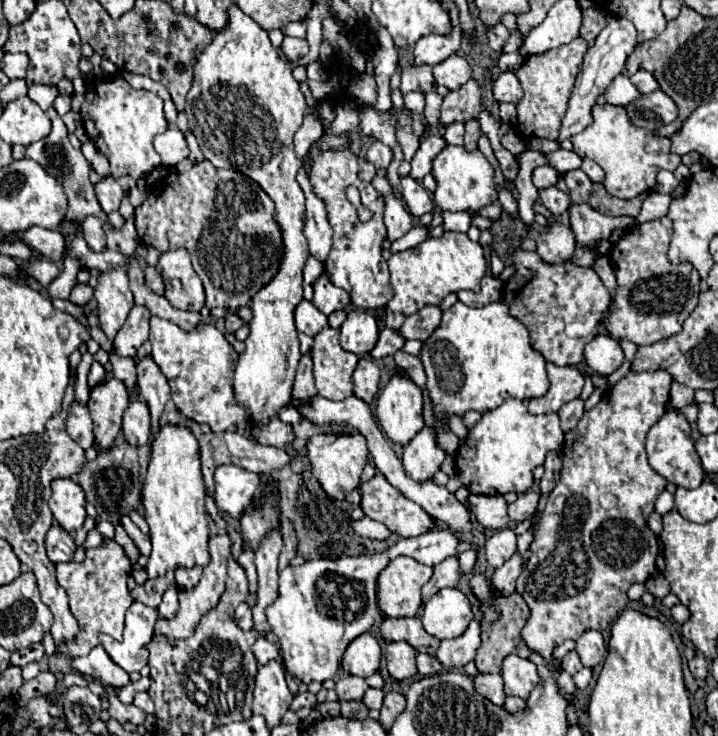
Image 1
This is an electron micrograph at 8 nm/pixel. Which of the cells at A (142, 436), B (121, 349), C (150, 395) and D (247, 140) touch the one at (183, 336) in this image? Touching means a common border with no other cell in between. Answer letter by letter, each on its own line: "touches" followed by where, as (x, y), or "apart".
A: apart
B: touches (148, 327)
C: touches (162, 374)
D: touches (233, 391)

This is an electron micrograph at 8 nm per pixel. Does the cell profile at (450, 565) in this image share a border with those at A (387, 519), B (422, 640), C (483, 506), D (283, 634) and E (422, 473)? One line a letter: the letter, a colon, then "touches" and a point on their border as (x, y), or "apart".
A: apart
B: apart
C: apart
D: touches (444, 559)
E: apart

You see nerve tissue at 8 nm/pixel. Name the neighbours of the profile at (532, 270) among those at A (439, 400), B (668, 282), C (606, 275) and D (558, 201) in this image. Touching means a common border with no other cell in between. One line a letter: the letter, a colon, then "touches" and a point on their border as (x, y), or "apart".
A: touches (525, 329)
B: touches (606, 313)
C: touches (602, 283)
D: apart

